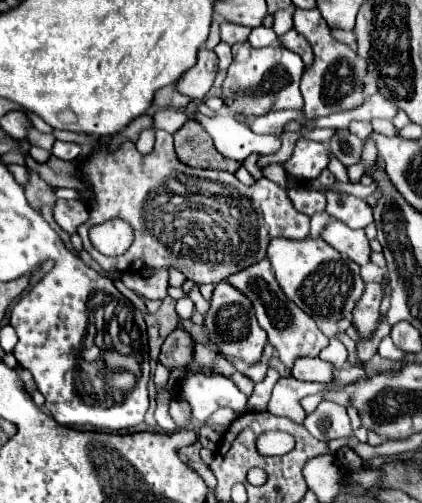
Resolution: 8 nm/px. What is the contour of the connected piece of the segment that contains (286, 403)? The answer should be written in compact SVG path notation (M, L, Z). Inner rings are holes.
M280 378L274 386L272 398L268 402L268 412L274 416L284 416L294 420L296 424L302 424L306 418L306 412L300 406L300 400L308 394L316 394L324 390L324 384L308 384L298 382L294 378Z

